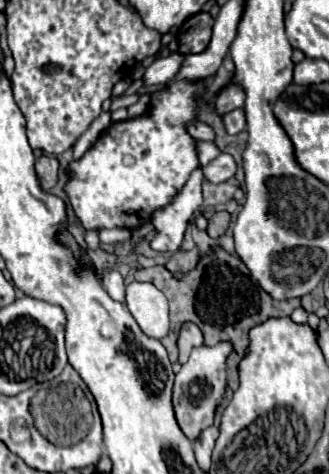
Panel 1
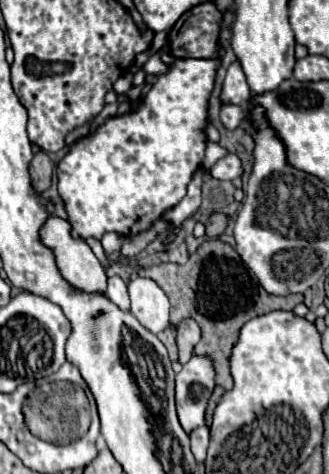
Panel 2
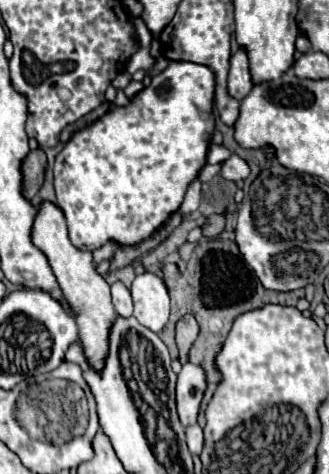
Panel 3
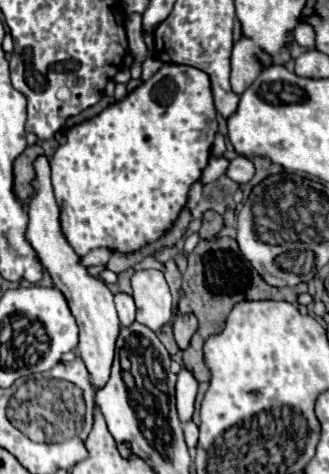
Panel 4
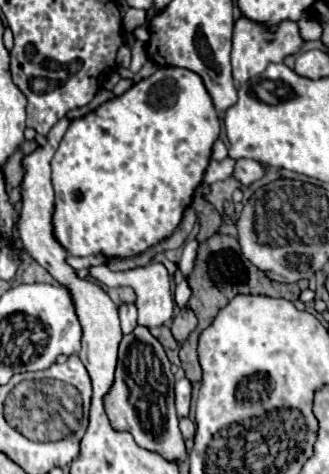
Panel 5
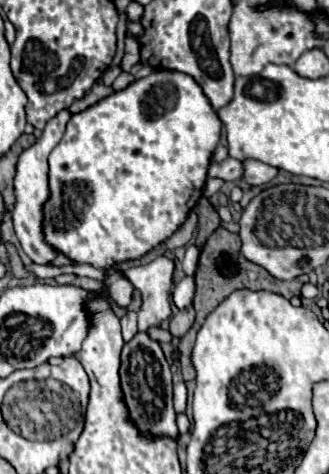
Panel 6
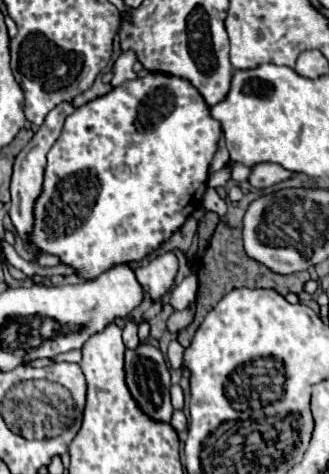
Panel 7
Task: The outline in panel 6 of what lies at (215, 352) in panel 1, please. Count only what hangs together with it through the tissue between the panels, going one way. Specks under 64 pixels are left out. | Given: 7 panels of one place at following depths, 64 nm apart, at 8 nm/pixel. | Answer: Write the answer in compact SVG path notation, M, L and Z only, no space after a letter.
M184 382L174 384L174 408L176 408L176 412L184 412L184 408L186 408L186 386L184 386Z

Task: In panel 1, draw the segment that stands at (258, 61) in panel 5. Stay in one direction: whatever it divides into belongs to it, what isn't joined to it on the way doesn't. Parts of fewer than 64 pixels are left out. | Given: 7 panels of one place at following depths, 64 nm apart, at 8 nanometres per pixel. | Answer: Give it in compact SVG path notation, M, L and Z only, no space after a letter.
M228 82L222 88L222 92L218 94L218 98L216 98L216 110L218 110L218 114L222 116L224 112L236 110L236 108L242 108L242 106L244 106L244 88L240 84Z

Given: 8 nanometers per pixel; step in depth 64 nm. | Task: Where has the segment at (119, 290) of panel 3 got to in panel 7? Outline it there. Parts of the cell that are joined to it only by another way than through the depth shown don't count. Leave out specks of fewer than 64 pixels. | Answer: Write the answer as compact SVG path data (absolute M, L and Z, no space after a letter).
M128 322L128 324L124 326L124 330L122 330L122 332L124 332L124 346L130 348L130 350L136 350L138 344L140 344L136 330L138 330L138 326L136 326L134 322Z

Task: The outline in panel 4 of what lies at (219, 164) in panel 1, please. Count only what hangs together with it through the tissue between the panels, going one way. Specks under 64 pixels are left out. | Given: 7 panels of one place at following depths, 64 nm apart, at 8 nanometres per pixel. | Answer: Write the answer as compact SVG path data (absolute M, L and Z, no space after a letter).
M240 156L240 158L234 158L230 160L230 166L228 166L228 172L226 172L234 182L238 184L246 184L252 180L252 176L256 174L256 168L252 164L252 160Z

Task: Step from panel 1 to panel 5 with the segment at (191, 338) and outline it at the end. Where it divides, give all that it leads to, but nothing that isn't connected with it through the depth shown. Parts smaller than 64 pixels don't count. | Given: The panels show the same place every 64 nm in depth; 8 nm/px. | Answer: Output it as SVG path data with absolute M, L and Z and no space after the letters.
M188 308L180 310L178 316L174 316L172 326L170 326L174 338L176 338L180 344L188 338L188 334L190 334L194 328L196 328L196 316L194 316L194 312L188 310Z

